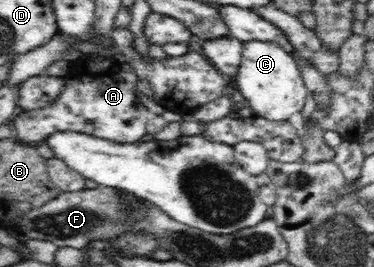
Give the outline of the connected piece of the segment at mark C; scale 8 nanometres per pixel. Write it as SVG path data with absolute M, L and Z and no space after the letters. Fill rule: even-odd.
M264 40L244 43L238 76L231 86L244 95L256 115L274 122L288 121L294 113L302 112L309 92L291 52Z

